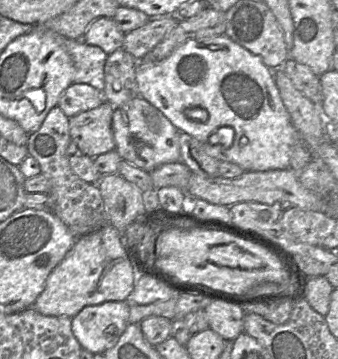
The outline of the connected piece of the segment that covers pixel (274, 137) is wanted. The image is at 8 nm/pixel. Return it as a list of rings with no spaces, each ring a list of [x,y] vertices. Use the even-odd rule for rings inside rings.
[[[226,35],[207,37],[202,39],[188,39],[177,47],[168,57],[146,69],[139,69],[137,60],[136,81],[139,87],[139,96],[157,108],[179,132],[186,133],[199,142],[204,143],[204,151],[207,155],[222,162],[231,162],[240,166],[244,171],[268,171],[289,169],[291,151],[294,145],[299,142],[301,136],[295,129],[291,117],[286,110],[279,90],[275,84],[274,72],[271,71],[262,61],[262,58],[255,55],[231,40]],[[218,133],[218,138],[224,139],[224,144],[210,145],[208,139]]]

